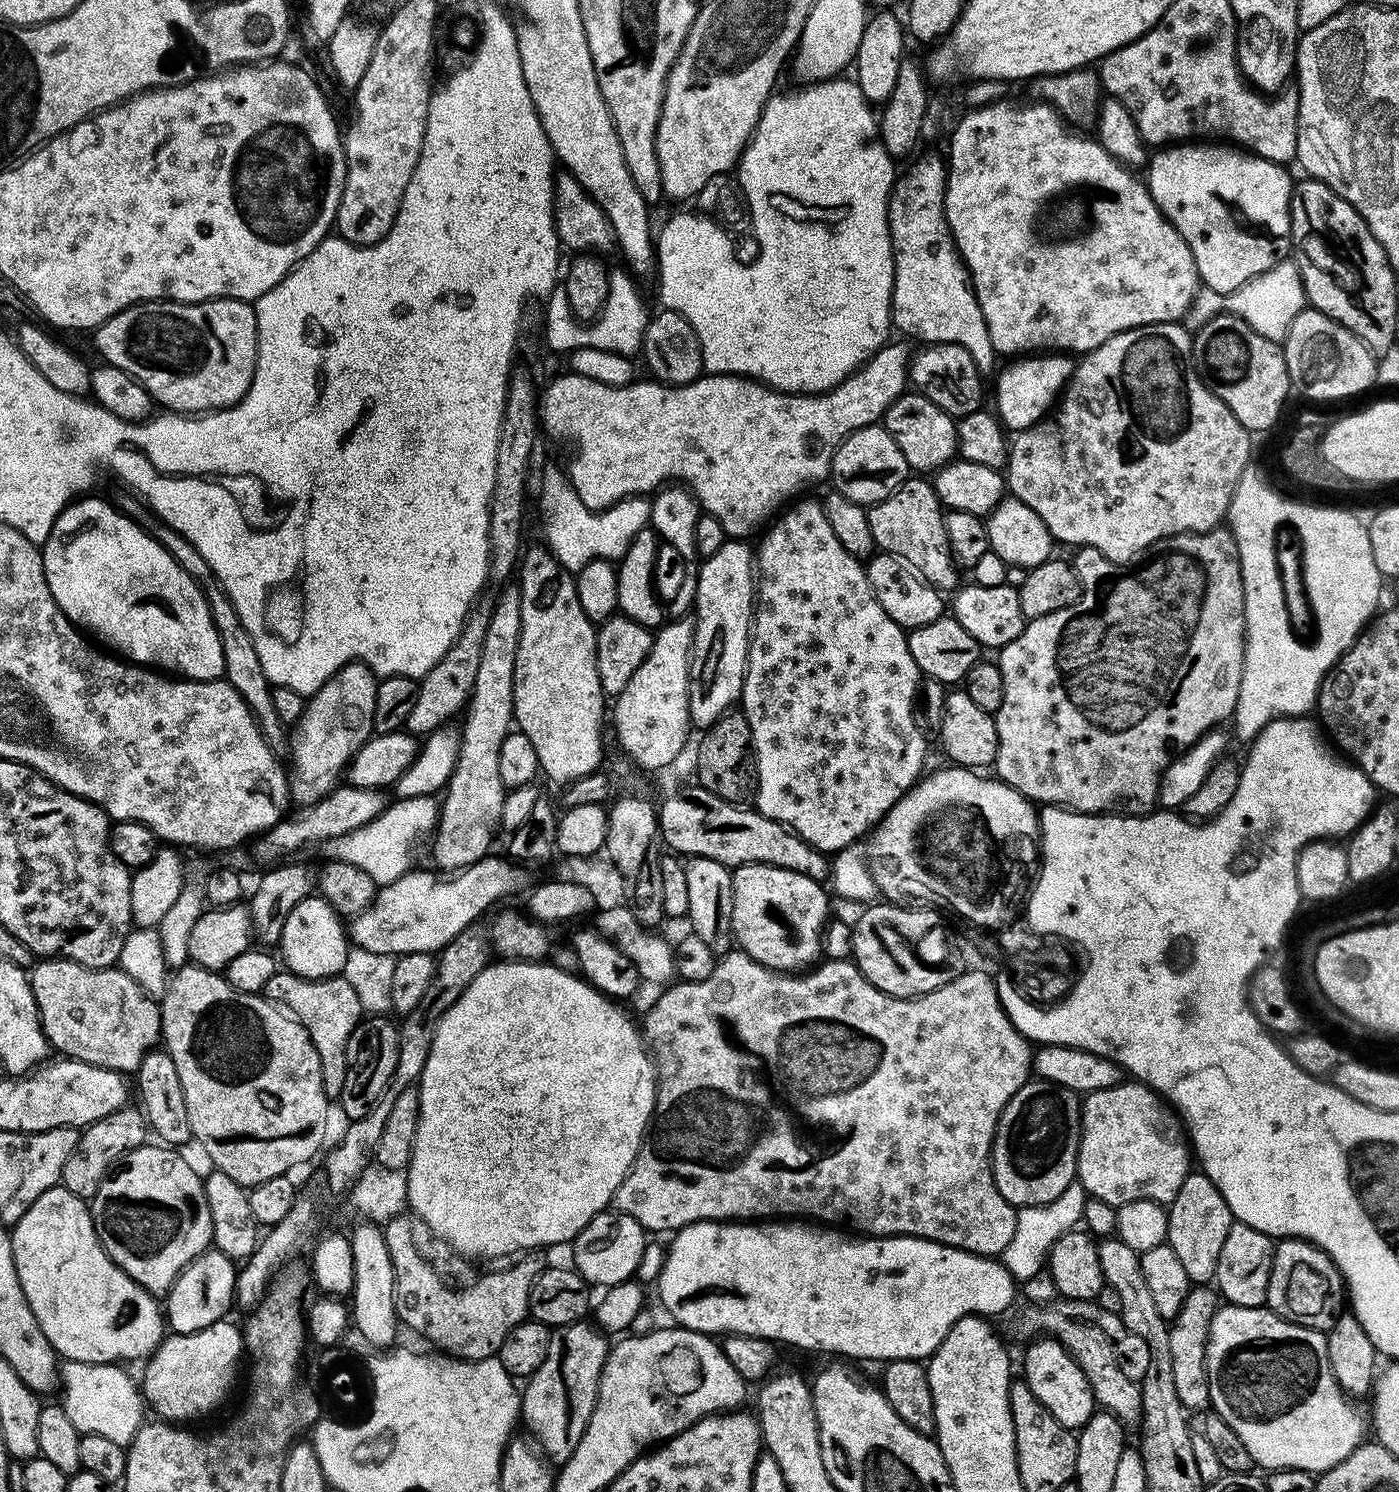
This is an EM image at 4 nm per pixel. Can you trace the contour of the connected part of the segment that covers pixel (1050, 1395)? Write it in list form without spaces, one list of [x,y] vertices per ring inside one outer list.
[[[1036,1338],[1024,1352],[1024,1372],[1022,1378],[1034,1390],[1034,1398],[1058,1418],[1064,1428],[1079,1430],[1086,1421],[1097,1411],[1096,1397],[1088,1384],[1086,1374],[1078,1366],[1078,1362],[1062,1347],[1057,1340],[1051,1338]]]

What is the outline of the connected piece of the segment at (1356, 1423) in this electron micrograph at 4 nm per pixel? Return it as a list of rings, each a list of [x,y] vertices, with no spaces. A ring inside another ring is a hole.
[[[1225,1303],[1223,1306],[1217,1307],[1214,1318],[1210,1322],[1208,1341],[1206,1342],[1206,1370],[1210,1378],[1211,1407],[1214,1409],[1215,1415],[1221,1416],[1230,1426],[1230,1430],[1234,1430],[1234,1434],[1238,1434],[1238,1438],[1242,1438],[1242,1446],[1246,1446],[1246,1450],[1250,1450],[1253,1465],[1260,1467],[1261,1464],[1264,1470],[1297,1468],[1298,1470],[1304,1470],[1313,1474],[1323,1474],[1330,1471],[1334,1466],[1338,1466],[1338,1462],[1345,1460],[1355,1448],[1365,1443],[1365,1413],[1363,1416],[1352,1405],[1355,1403],[1336,1385],[1336,1379],[1330,1370],[1330,1358],[1326,1354],[1327,1341],[1328,1337],[1325,1333],[1315,1332],[1306,1326],[1291,1324],[1290,1321],[1282,1319],[1280,1315],[1273,1312],[1267,1306],[1262,1308],[1247,1308],[1246,1306]]]

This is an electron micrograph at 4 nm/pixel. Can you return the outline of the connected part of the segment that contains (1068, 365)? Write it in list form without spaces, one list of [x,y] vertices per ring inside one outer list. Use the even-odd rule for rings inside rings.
[[[1063,353],[1026,356],[1006,367],[996,382],[996,414],[1000,422],[1012,432],[1024,431],[1044,418],[1061,395],[1064,385],[1072,376],[1076,362]]]

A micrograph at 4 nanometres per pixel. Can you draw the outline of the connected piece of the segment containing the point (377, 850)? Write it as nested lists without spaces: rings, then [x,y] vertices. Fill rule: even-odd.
[[[427,796],[399,799],[395,803],[391,803],[382,815],[358,830],[321,840],[317,845],[308,844],[300,851],[301,859],[310,862],[318,852],[323,861],[348,862],[358,866],[370,874],[378,886],[396,881],[411,867],[412,842],[435,831],[439,823],[439,803],[435,797]]]

